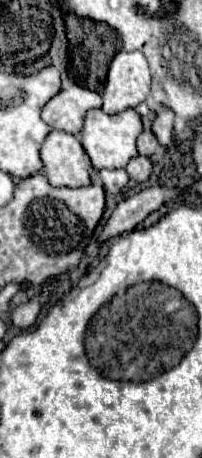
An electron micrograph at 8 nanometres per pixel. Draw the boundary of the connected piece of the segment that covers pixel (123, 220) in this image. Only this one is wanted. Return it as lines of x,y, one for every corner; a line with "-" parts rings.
147,188
121,200
97,236
97,242
105,242
111,236
121,236
129,230
135,230
151,212
159,210
161,204
177,198
177,194
177,190
169,188

